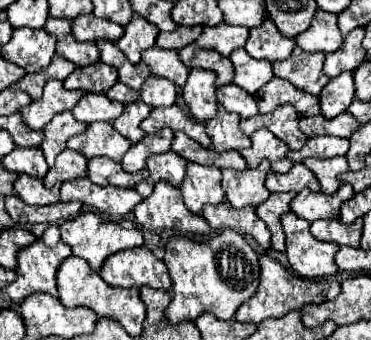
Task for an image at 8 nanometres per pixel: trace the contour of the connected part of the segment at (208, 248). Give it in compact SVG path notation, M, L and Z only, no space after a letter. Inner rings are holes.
M221 230L207 240L171 236L165 244L163 262L173 280L173 300L165 310L165 316L173 324L195 320L203 312L211 312L219 320L229 320L237 308L255 294L259 284L259 256L243 234L233 230Z

